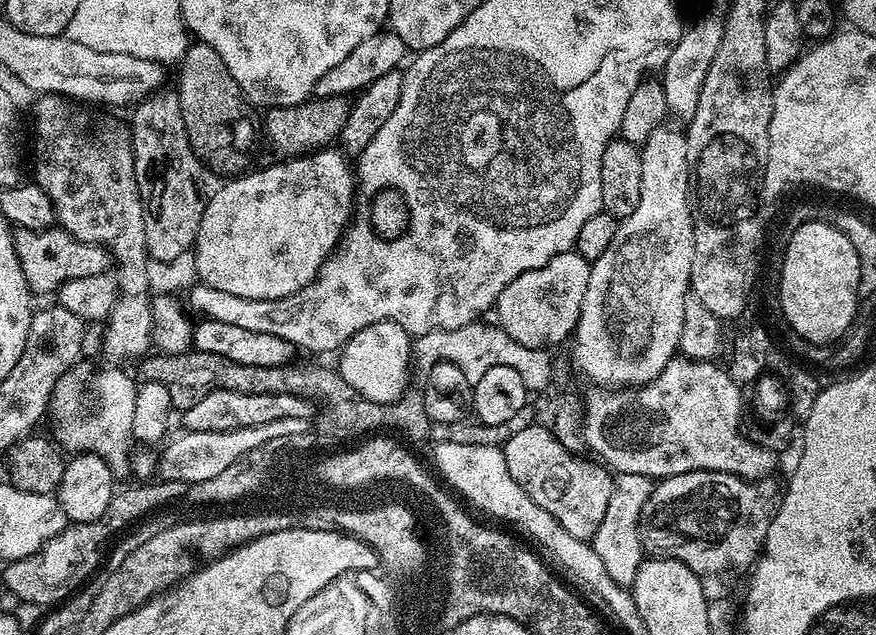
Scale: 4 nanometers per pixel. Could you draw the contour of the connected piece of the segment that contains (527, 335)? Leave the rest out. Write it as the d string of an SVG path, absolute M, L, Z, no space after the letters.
M574 250L550 258L546 266L518 274L518 278L506 285L496 299L494 313L499 327L514 342L526 347L548 350L552 348L551 344L560 344L563 340L565 343L576 331L589 278L589 261L582 259Z

